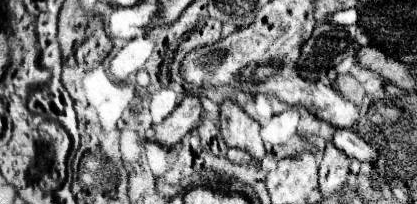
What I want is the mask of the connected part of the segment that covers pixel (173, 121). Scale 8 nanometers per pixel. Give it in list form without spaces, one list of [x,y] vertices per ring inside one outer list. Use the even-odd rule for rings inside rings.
[[[185,96],[183,102],[175,108],[175,112],[171,116],[167,116],[161,124],[153,126],[153,138],[151,140],[159,146],[173,146],[187,132],[191,132],[199,120],[201,120],[199,98]]]

